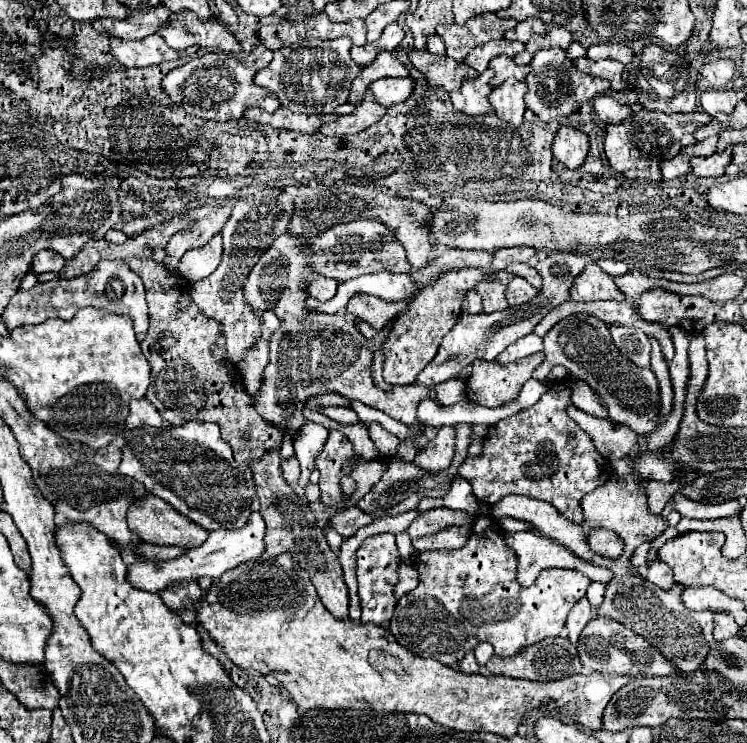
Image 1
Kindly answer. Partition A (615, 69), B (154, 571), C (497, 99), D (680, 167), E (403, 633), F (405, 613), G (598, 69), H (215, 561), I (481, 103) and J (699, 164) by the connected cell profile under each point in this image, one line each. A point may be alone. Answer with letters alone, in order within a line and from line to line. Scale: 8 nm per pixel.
A G
B H
C
D
E F
I
J

